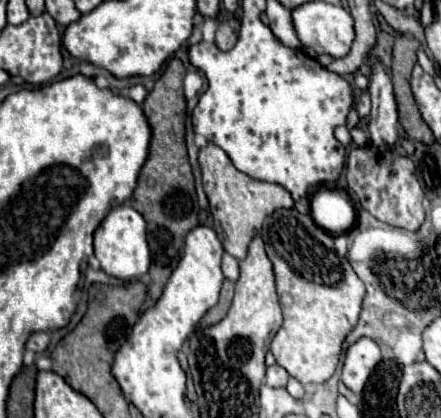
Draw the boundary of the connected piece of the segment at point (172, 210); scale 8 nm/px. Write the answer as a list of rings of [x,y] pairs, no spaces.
[[[171,59],[163,75],[155,81],[153,91],[147,95],[143,103],[143,111],[151,123],[151,145],[149,145],[149,159],[145,161],[141,173],[139,173],[139,185],[133,193],[133,209],[143,213],[147,221],[147,243],[151,245],[151,257],[153,267],[151,269],[151,283],[149,283],[149,295],[159,297],[169,273],[177,267],[181,251],[183,251],[183,239],[185,235],[199,225],[199,205],[195,195],[195,183],[193,173],[187,157],[185,147],[185,97],[183,97],[183,75],[185,67],[179,59]]]

